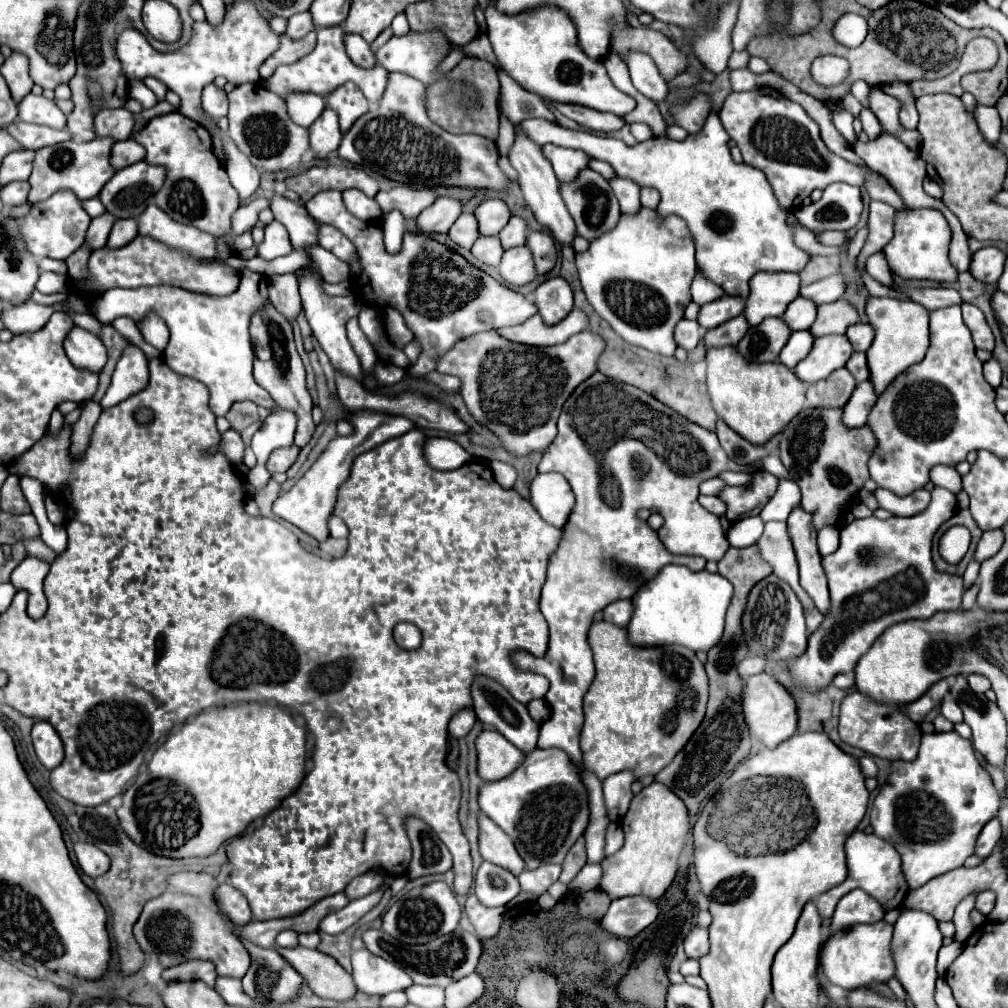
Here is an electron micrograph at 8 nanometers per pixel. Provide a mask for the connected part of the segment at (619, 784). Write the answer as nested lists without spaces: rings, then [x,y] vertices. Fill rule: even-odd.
[[[620,771],[620,773],[614,773],[610,775],[608,779],[602,781],[602,789],[604,789],[604,803],[606,803],[606,811],[608,811],[608,817],[612,821],[620,821],[626,811],[628,811],[628,803],[632,801],[632,791],[630,791],[630,785],[634,781],[634,775],[632,773],[626,773],[626,771]]]

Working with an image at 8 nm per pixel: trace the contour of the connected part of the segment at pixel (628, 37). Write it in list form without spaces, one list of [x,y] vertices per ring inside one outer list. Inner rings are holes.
[[[626,25],[622,29],[614,29],[610,45],[620,59],[624,59],[624,55],[630,51],[642,51],[650,55],[664,81],[674,79],[680,71],[686,69],[686,55],[680,53],[668,37],[650,27]]]

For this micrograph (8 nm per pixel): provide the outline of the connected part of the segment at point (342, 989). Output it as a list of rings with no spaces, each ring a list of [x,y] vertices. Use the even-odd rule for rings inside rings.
[[[302,945],[296,947],[274,947],[304,979],[304,983],[324,999],[338,999],[346,1001],[352,999],[356,993],[356,985],[352,977],[340,967],[340,963],[318,951],[306,949]]]

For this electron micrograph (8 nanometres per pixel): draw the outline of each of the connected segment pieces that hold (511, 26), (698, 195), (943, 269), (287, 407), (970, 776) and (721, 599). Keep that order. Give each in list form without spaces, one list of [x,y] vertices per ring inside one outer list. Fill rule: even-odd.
[[[494,7],[484,11],[488,23],[488,37],[496,55],[496,61],[504,73],[508,73],[522,89],[536,93],[550,103],[574,103],[598,111],[612,111],[614,115],[626,115],[636,107],[636,101],[616,89],[604,69],[602,61],[588,59],[576,41],[574,23],[568,15],[556,7],[540,7],[532,13],[520,13],[516,17],[496,13]]]
[[[710,113],[704,127],[688,135],[684,141],[674,141],[674,139],[648,139],[644,143],[636,143],[628,147],[624,141],[612,139],[612,137],[598,137],[594,133],[586,131],[570,131],[560,125],[554,125],[546,119],[526,119],[524,123],[518,125],[520,131],[524,131],[534,143],[546,145],[560,145],[560,147],[570,147],[570,149],[580,149],[588,153],[594,159],[606,161],[614,167],[618,177],[630,179],[640,187],[654,187],[660,193],[660,205],[658,205],[658,215],[668,217],[668,215],[678,215],[686,221],[688,231],[694,239],[696,245],[696,265],[698,273],[712,283],[720,285],[726,295],[732,297],[748,297],[748,281],[752,275],[760,271],[800,271],[810,255],[802,249],[798,249],[792,241],[792,229],[786,223],[786,209],[782,209],[772,193],[770,183],[766,181],[766,175],[750,167],[746,163],[734,163],[730,157],[730,147],[728,147],[728,133],[724,131],[720,119],[716,113]]]
[[[902,209],[894,217],[894,237],[884,247],[884,255],[892,273],[902,279],[928,279],[928,281],[956,281],[958,271],[948,261],[950,227],[944,215],[936,209]]]
[[[268,303],[260,311],[254,313],[252,325],[250,325],[252,345],[254,345],[254,379],[270,393],[278,409],[296,413],[298,425],[298,447],[304,447],[312,435],[314,435],[314,421],[312,421],[312,399],[304,383],[304,365],[300,361],[300,355],[296,351],[294,339],[292,339],[292,325]]]
[[[950,731],[950,733],[922,733],[920,751],[918,751],[918,757],[914,761],[892,761],[890,773],[888,773],[888,781],[886,781],[886,785],[880,787],[880,791],[878,791],[876,799],[874,799],[874,805],[872,805],[872,811],[870,811],[870,825],[874,829],[874,835],[878,835],[884,841],[888,841],[900,853],[900,857],[902,857],[902,869],[904,869],[904,879],[908,881],[908,889],[916,889],[916,887],[924,885],[926,881],[930,881],[936,875],[942,875],[942,873],[946,873],[950,869],[956,869],[956,867],[962,867],[964,861],[966,861],[966,857],[970,857],[974,853],[974,843],[976,843],[976,837],[978,837],[980,829],[996,815],[998,809],[1000,809],[1000,795],[994,789],[994,785],[992,785],[990,773],[976,759],[972,743],[968,739],[962,739],[954,731]]]
[[[666,565],[632,597],[632,617],[626,625],[628,641],[636,647],[684,645],[686,649],[708,651],[720,641],[724,613],[732,597],[732,583],[718,573],[690,571],[682,565]]]

